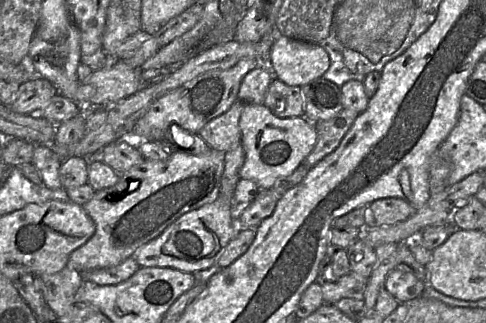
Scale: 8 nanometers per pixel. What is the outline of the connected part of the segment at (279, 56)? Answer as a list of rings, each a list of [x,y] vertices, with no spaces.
[[[278,35],[270,54],[270,70],[291,86],[302,86],[321,78],[328,70],[328,53],[318,44]]]

